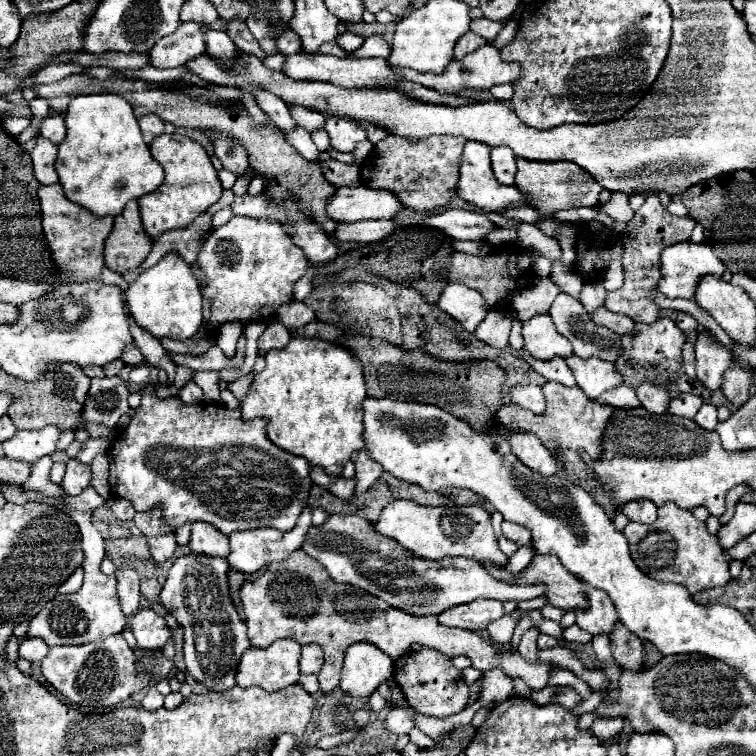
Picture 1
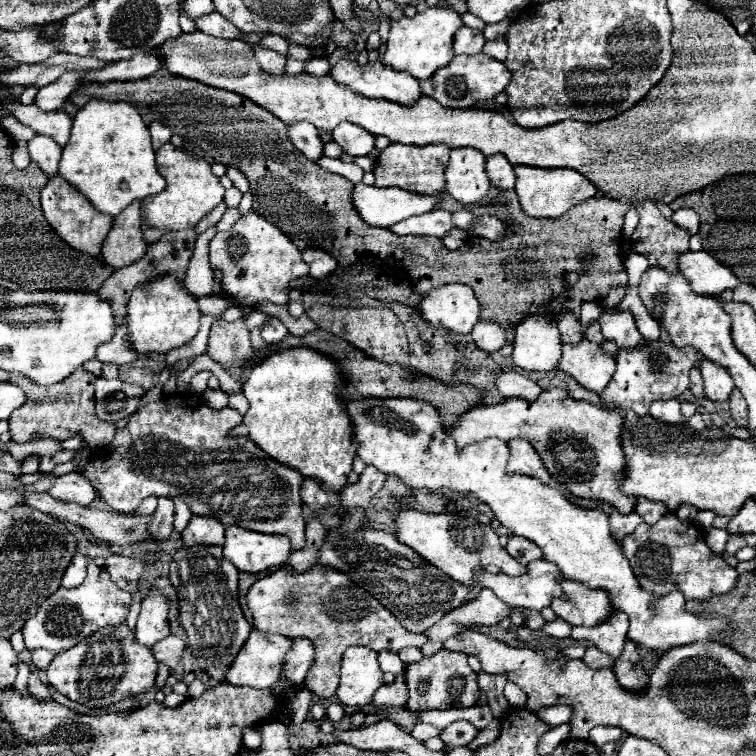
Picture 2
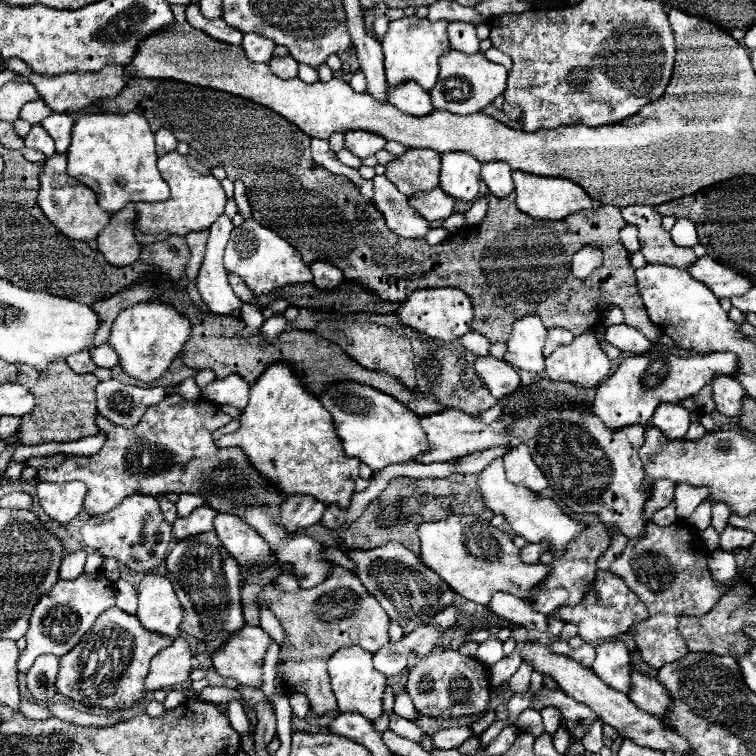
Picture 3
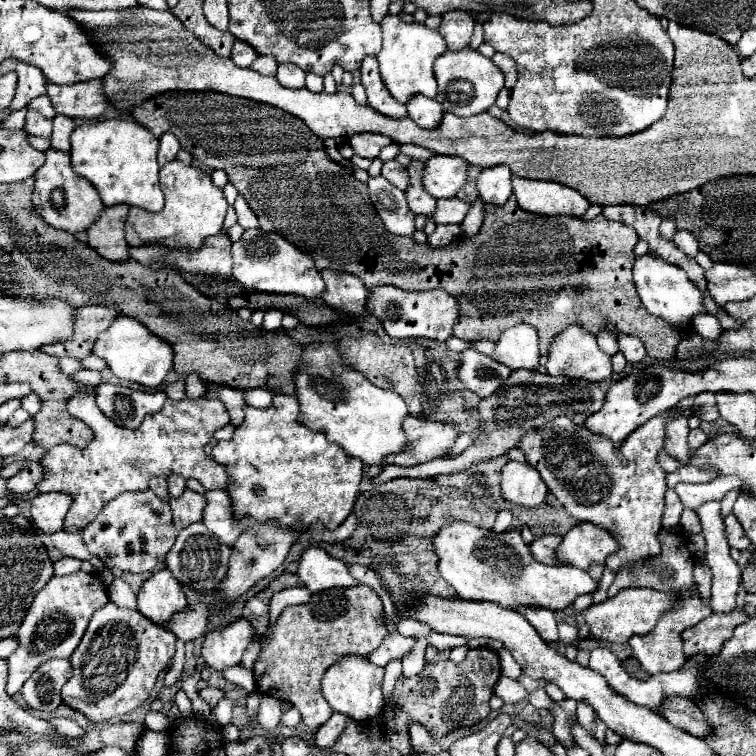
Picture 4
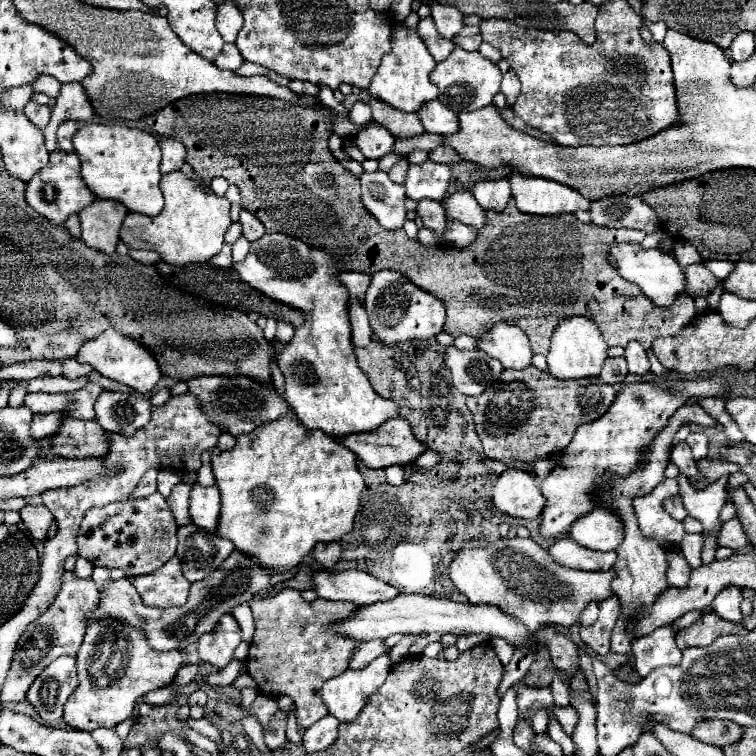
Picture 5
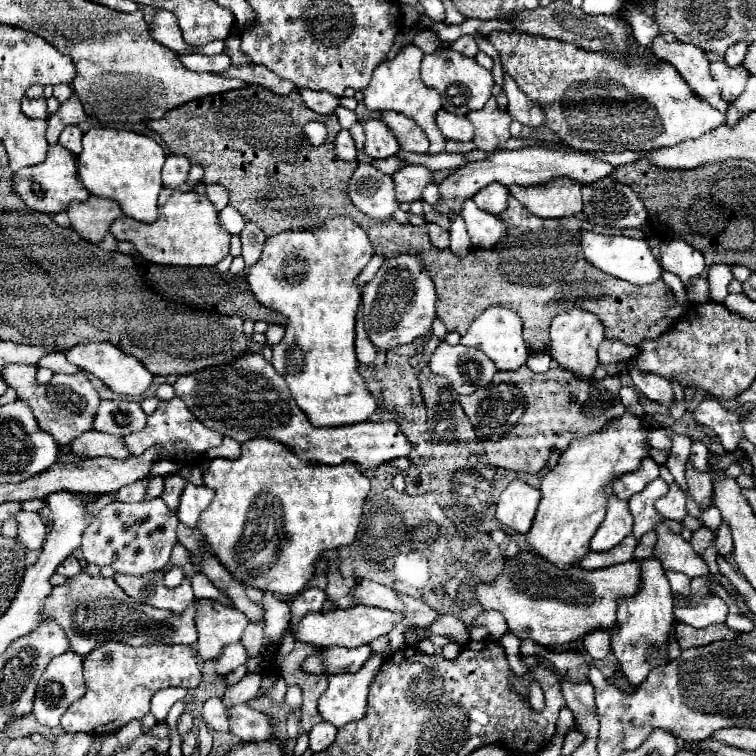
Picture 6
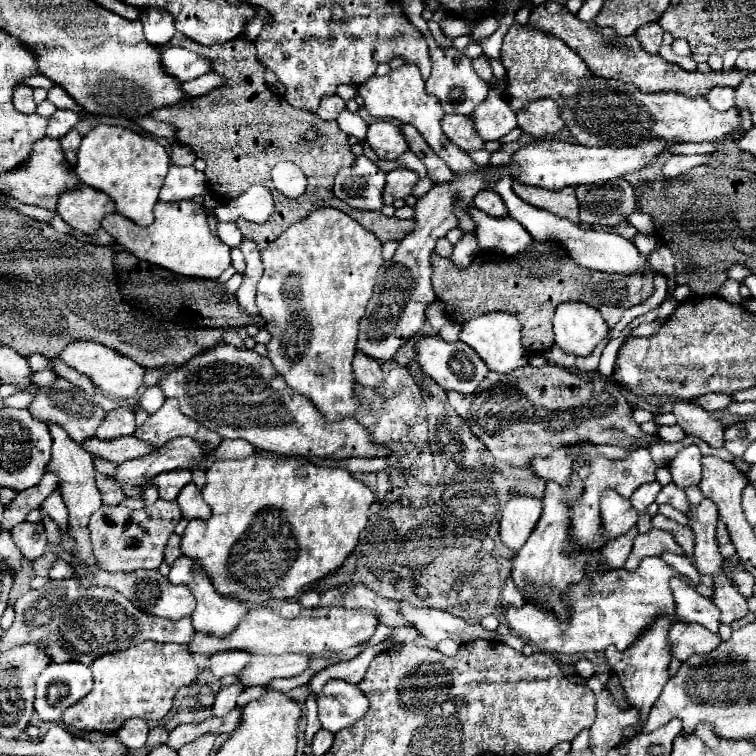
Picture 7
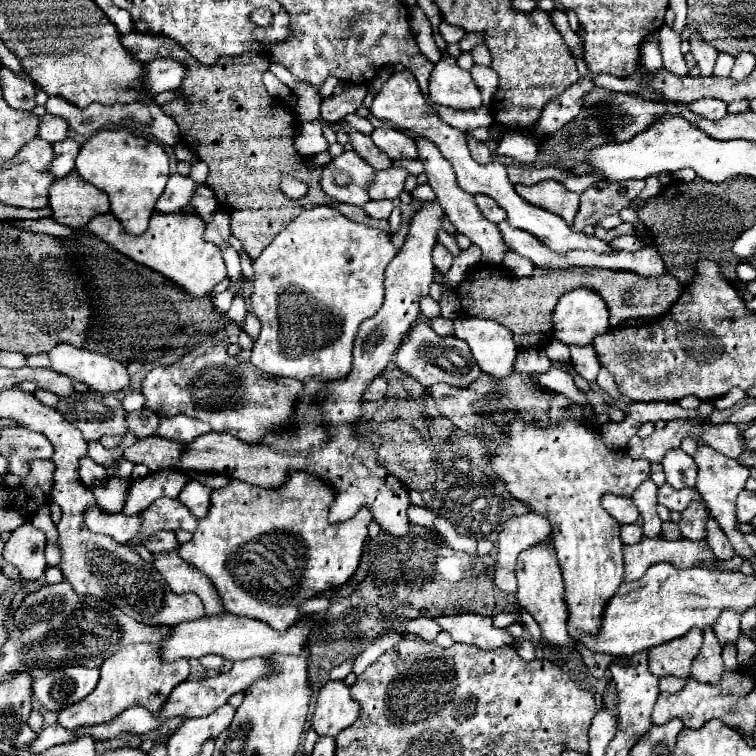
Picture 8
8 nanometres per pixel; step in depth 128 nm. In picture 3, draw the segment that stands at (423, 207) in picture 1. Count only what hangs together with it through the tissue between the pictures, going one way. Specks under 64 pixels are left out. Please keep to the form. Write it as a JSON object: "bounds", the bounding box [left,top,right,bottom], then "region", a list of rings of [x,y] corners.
{"bounds":[386,150,440,196],"region":[[[406,150],[386,164],[386,178],[406,196],[438,186],[440,154],[436,150]]]}

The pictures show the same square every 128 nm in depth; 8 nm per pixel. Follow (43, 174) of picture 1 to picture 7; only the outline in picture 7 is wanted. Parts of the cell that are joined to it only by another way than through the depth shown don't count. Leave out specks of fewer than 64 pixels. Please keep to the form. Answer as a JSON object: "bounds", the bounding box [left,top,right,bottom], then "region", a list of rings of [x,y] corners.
{"bounds":[14,86,36,114],"region":[[[20,86],[14,92],[14,108],[22,114],[34,114],[36,104],[32,100],[32,88],[30,86]]]}

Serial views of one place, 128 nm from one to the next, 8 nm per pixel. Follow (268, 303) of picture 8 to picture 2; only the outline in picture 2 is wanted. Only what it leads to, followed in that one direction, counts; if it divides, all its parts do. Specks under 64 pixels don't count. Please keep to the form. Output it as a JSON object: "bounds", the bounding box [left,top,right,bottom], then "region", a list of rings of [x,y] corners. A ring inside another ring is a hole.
{"bounds":[210,210,732,652],"region":[[[250,210],[230,230],[218,232],[210,242],[210,266],[222,274],[224,294],[238,306],[254,308],[260,302],[286,304],[286,288],[292,280],[308,276],[308,264],[302,260],[296,244],[266,218]],[[364,398],[358,402],[346,402],[346,408],[354,420],[356,428],[356,440],[358,440],[358,456],[366,462],[376,466],[384,474],[396,474],[404,484],[412,488],[424,488],[424,490],[456,490],[466,492],[490,506],[494,516],[502,522],[504,528],[508,528],[512,534],[524,536],[532,540],[536,546],[542,548],[544,560],[554,562],[560,572],[574,582],[580,582],[588,588],[604,590],[608,592],[612,604],[626,612],[630,616],[630,628],[628,638],[636,644],[642,644],[656,652],[666,652],[670,648],[694,644],[694,642],[716,642],[718,638],[724,638],[732,634],[732,626],[728,618],[704,618],[696,616],[686,610],[686,598],[680,592],[670,592],[666,596],[654,596],[648,590],[640,588],[636,574],[632,572],[622,542],[614,538],[608,516],[600,508],[582,508],[568,500],[558,488],[552,488],[548,484],[542,484],[540,480],[534,480],[532,476],[524,474],[510,474],[506,470],[510,448],[504,440],[484,440],[480,444],[470,444],[464,448],[456,446],[456,440],[448,434],[442,422],[442,414],[438,408],[434,408],[428,402],[422,400],[410,400],[410,398]]]}

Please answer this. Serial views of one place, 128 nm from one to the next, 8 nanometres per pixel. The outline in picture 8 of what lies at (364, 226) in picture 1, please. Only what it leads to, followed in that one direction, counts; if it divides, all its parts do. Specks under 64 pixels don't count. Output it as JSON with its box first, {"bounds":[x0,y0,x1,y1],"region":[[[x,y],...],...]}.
{"bounds":[320,152,376,206],"region":[[[344,152],[324,168],[320,182],[322,190],[330,198],[364,206],[370,200],[368,188],[374,180],[374,174],[376,170],[366,160],[356,156],[356,152]]]}

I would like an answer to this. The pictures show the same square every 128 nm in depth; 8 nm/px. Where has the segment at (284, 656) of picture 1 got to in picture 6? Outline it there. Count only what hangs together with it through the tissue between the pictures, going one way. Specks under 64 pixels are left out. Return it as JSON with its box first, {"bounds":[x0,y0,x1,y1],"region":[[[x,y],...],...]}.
{"bounds":[196,600,248,660],"region":[[[204,600],[196,616],[198,656],[202,660],[216,660],[224,646],[240,642],[246,626],[248,618],[240,610]]]}

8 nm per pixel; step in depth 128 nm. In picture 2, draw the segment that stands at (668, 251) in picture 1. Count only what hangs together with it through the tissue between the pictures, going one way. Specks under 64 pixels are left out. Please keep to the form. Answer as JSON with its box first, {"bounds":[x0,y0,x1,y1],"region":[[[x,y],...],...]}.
{"bounds":[678,250,738,296],"region":[[[706,250],[682,252],[678,256],[678,272],[688,280],[696,294],[720,296],[726,288],[736,288],[738,284],[732,270],[712,258]]]}

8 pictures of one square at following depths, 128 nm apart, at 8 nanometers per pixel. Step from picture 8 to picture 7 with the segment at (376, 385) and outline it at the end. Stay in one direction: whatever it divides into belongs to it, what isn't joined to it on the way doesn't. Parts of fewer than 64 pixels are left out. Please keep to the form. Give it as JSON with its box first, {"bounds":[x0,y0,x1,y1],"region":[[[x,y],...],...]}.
{"bounds":[352,352,382,386],"region":[[[358,352],[354,356],[352,366],[354,366],[354,376],[356,376],[358,384],[364,384],[364,386],[376,386],[376,384],[380,384],[382,370],[380,370],[380,362],[376,362],[374,358]]]}

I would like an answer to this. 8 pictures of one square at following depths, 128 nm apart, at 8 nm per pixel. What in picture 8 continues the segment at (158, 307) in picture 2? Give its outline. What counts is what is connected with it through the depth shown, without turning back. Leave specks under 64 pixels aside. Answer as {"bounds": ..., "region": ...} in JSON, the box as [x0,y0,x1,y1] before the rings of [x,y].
{"bounds":[50,344,130,394],"region":[[[58,344],[50,350],[50,362],[54,372],[84,382],[100,394],[118,394],[130,386],[130,374],[122,362],[86,348]]]}

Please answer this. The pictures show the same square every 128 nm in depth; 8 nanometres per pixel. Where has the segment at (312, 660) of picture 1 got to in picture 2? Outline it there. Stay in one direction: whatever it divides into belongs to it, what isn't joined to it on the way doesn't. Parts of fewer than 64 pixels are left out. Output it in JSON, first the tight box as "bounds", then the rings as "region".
{"bounds":[284,638,314,684],"region":[[[294,638],[294,648],[284,660],[284,676],[292,680],[292,684],[302,684],[314,660],[314,644],[308,638]]]}

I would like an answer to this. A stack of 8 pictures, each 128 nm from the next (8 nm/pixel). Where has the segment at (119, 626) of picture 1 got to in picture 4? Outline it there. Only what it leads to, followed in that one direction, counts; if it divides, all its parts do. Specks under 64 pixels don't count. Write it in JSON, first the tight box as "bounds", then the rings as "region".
{"bounds":[8,572,110,696],"region":[[[74,572],[68,576],[52,576],[52,580],[46,584],[46,588],[36,594],[32,608],[26,612],[24,622],[18,632],[20,646],[8,658],[8,666],[10,666],[8,694],[14,696],[44,660],[70,658],[84,636],[90,616],[96,610],[104,608],[108,602],[110,602],[108,590],[102,586],[100,576],[96,572],[94,574]]]}

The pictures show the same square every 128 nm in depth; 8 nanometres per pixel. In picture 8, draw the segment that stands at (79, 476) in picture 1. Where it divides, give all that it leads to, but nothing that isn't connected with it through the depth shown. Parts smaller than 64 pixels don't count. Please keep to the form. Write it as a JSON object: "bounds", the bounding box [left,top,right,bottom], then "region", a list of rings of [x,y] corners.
{"bounds":[4,522,46,580],"region":[[[26,522],[8,538],[4,546],[4,558],[20,570],[24,580],[38,580],[46,568],[44,544],[44,532]]]}

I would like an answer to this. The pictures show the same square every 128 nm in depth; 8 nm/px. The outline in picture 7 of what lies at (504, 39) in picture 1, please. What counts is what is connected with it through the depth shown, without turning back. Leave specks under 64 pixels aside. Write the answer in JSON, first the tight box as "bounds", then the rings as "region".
{"bounds":[516,98,564,138],"region":[[[548,98],[528,102],[520,112],[516,112],[516,118],[518,126],[536,138],[556,134],[564,126],[560,118],[560,108]]]}

